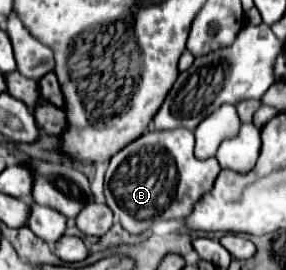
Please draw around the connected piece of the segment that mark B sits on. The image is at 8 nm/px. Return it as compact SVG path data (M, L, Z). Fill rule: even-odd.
M186 128L146 132L116 156L106 170L106 204L120 218L130 234L146 232L156 220L182 218L192 212L196 200L212 190L220 164L216 158L198 160L194 156L194 134ZM114 198L114 200L112 200Z

